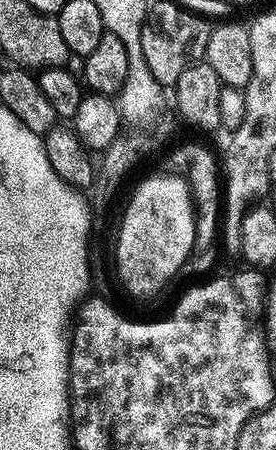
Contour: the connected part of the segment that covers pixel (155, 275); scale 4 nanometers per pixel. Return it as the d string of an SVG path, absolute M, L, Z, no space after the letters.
M170 175L174 176L150 176L140 181L122 212L114 260L118 263L118 276L123 286L134 296L156 295L194 252L194 201L190 198L189 185L179 175Z

